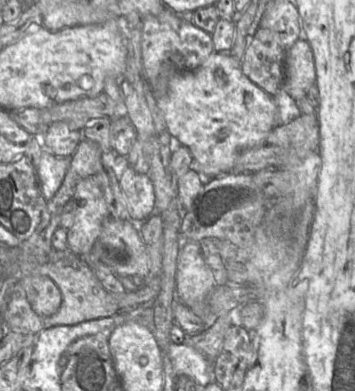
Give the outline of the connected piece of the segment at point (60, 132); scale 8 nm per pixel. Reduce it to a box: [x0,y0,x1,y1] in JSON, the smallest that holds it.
[44,122,81,157]

